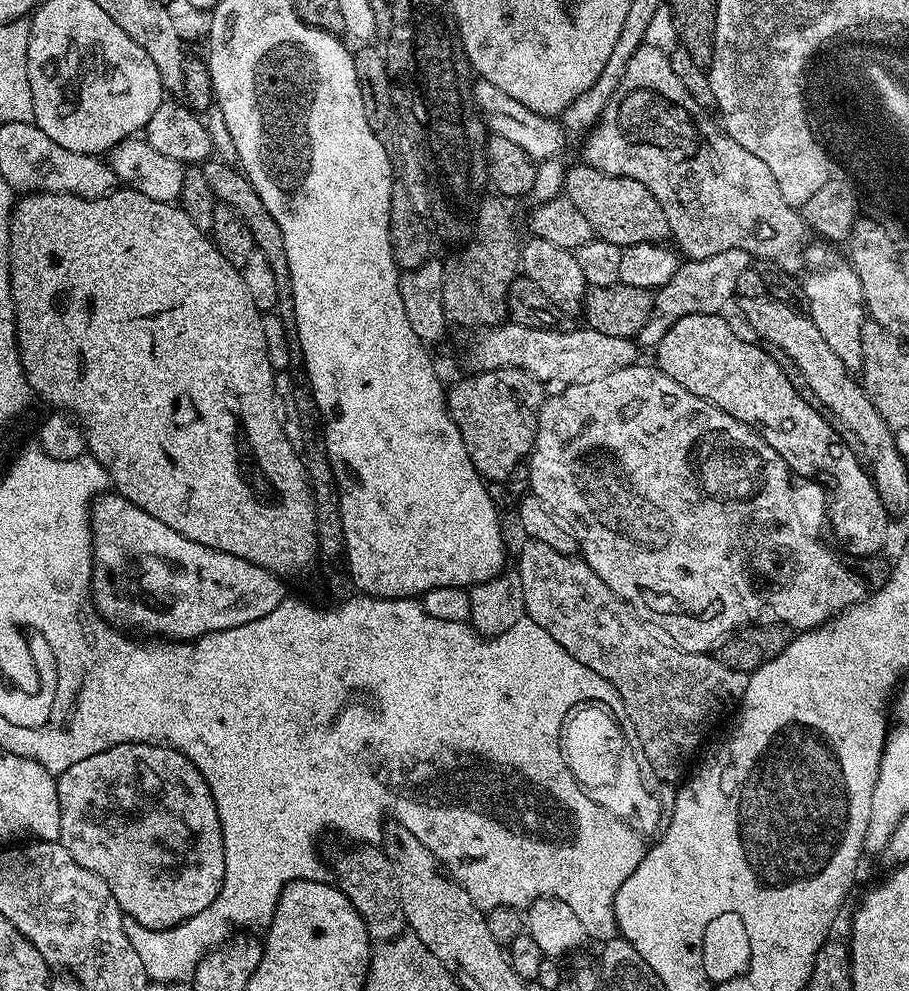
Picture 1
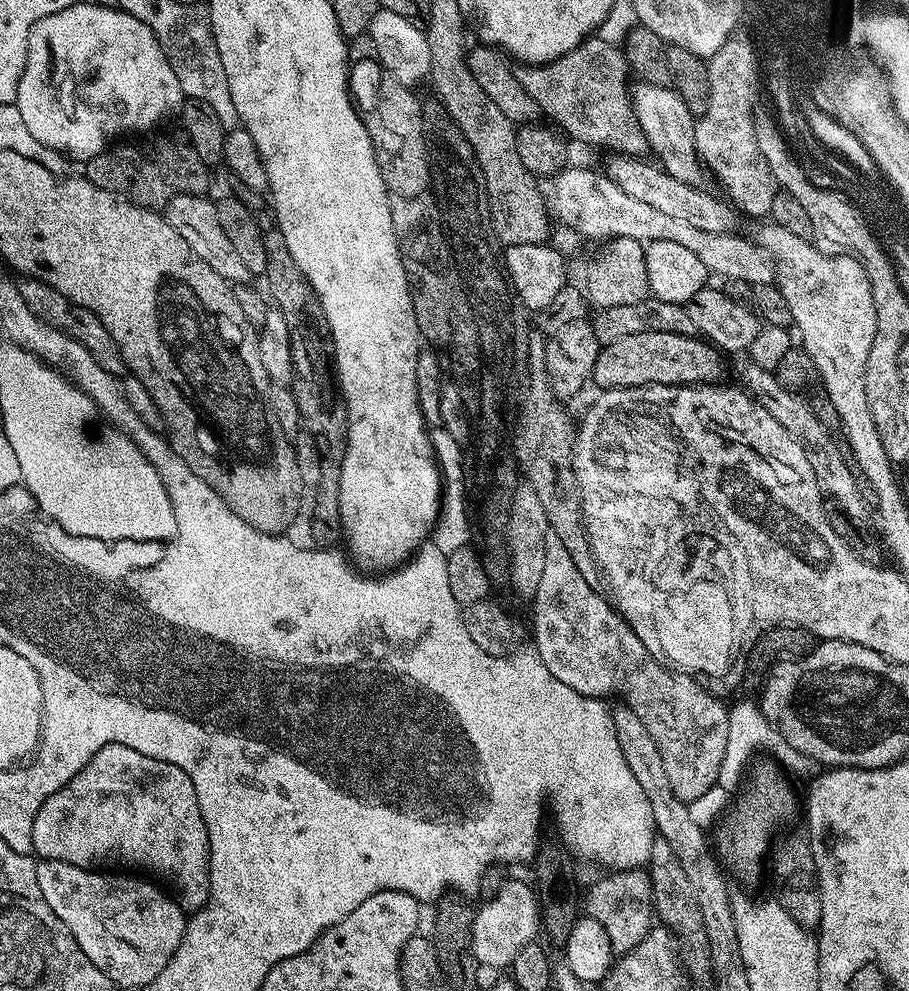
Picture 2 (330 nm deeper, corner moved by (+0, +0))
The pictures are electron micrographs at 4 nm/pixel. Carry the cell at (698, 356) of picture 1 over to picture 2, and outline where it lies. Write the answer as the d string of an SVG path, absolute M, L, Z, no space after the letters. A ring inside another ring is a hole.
M643 332L642 334L630 334L627 338L618 338L618 342L610 342L601 347L598 358L594 362L591 383L593 385L597 384L597 389L600 390L610 388L637 388L638 386L646 386L647 384L715 384L721 379L720 359L722 359L721 353L699 335L687 336L686 334L674 334L673 332Z

